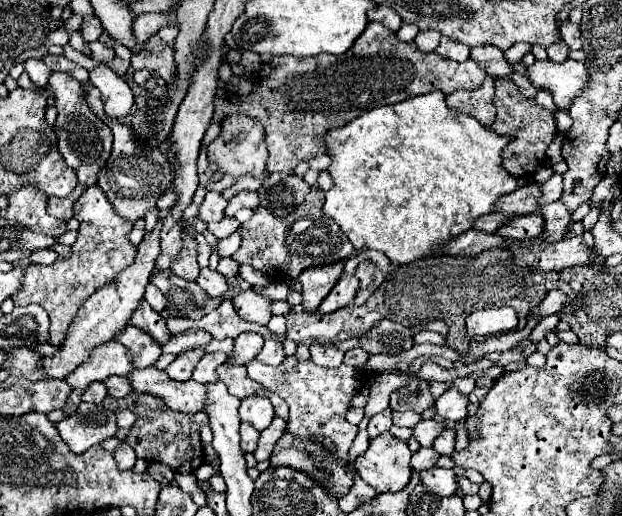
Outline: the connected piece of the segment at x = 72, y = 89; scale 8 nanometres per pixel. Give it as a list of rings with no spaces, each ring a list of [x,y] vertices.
[[[53,72],[51,78],[49,78],[49,86],[51,86],[51,92],[55,96],[55,106],[57,106],[57,122],[55,122],[57,148],[59,148],[59,154],[63,156],[63,160],[67,162],[67,166],[71,166],[75,170],[77,186],[65,198],[49,198],[47,212],[55,218],[69,220],[69,218],[73,218],[73,202],[83,194],[83,190],[97,184],[97,174],[105,166],[105,162],[111,154],[113,134],[111,134],[109,126],[89,110],[87,102],[83,100],[81,82],[77,82],[69,74]]]

